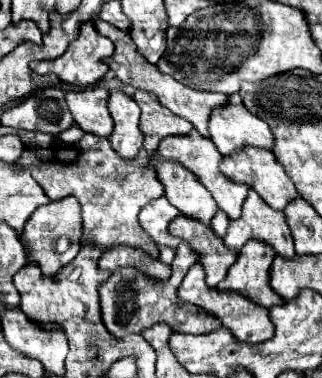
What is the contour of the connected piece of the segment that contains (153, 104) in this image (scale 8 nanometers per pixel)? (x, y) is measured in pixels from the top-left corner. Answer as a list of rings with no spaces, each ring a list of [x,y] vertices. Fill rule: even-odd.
[[[137,90],[133,100],[141,108],[141,132],[143,132],[143,148],[147,154],[153,154],[159,146],[159,142],[165,136],[185,136],[191,132],[191,124],[187,120],[181,120],[179,116],[171,114],[167,108],[163,108],[157,102],[157,96],[147,90]]]

